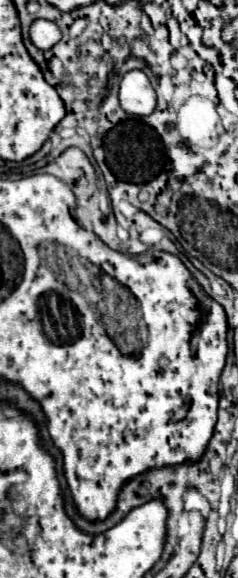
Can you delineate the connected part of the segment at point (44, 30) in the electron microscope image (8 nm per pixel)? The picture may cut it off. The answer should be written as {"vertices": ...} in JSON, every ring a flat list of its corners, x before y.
{"vertices":[[36,19,36,21,30,25,30,41,32,41,38,49,42,49,42,51,46,51,46,49,50,49,52,45,56,45,56,43,60,41,60,37,62,37,62,33,60,33,58,25,52,23,52,21]]}

